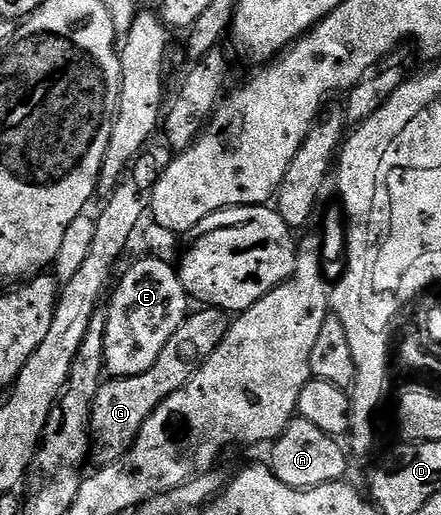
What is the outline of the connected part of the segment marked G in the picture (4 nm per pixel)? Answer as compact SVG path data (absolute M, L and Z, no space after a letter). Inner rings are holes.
M202 306L197 310L186 315L183 325L179 325L179 329L175 329L175 333L171 333L171 341L167 341L167 345L163 345L163 353L159 353L159 357L155 357L155 365L151 365L151 369L122 379L109 377L102 382L89 414L91 455L92 458L98 459L98 464L114 463L123 458L133 447L133 442L137 440L139 429L143 429L143 421L147 421L147 417L151 417L151 413L155 413L155 409L160 403L167 401L167 397L171 397L171 393L183 389L183 385L187 385L189 378L200 369L203 361L207 361L207 357L211 357L211 353L215 353L215 349L223 341L223 337L229 331L230 316L226 312L220 311L218 307Z

